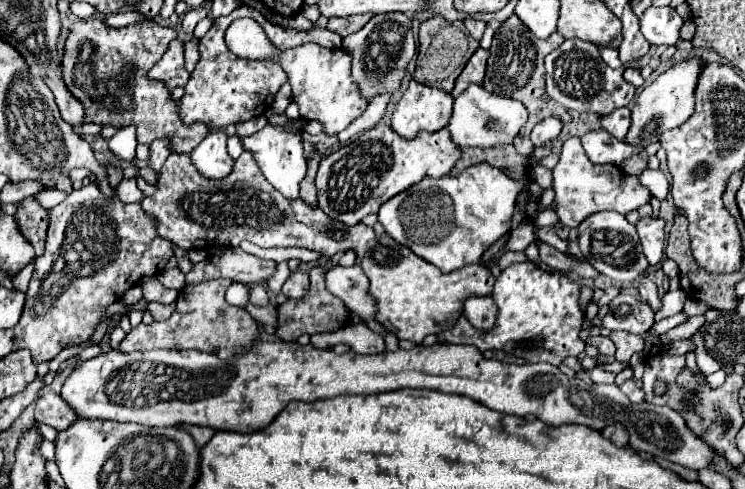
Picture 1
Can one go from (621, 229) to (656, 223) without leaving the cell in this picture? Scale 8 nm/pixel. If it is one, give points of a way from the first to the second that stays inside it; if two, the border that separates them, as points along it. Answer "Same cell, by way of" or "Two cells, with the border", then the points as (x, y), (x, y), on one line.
Two cells, with the border (635, 225), (638, 236), (640, 237), (642, 250), (644, 256), (646, 257), (646, 260), (648, 261), (649, 267)

